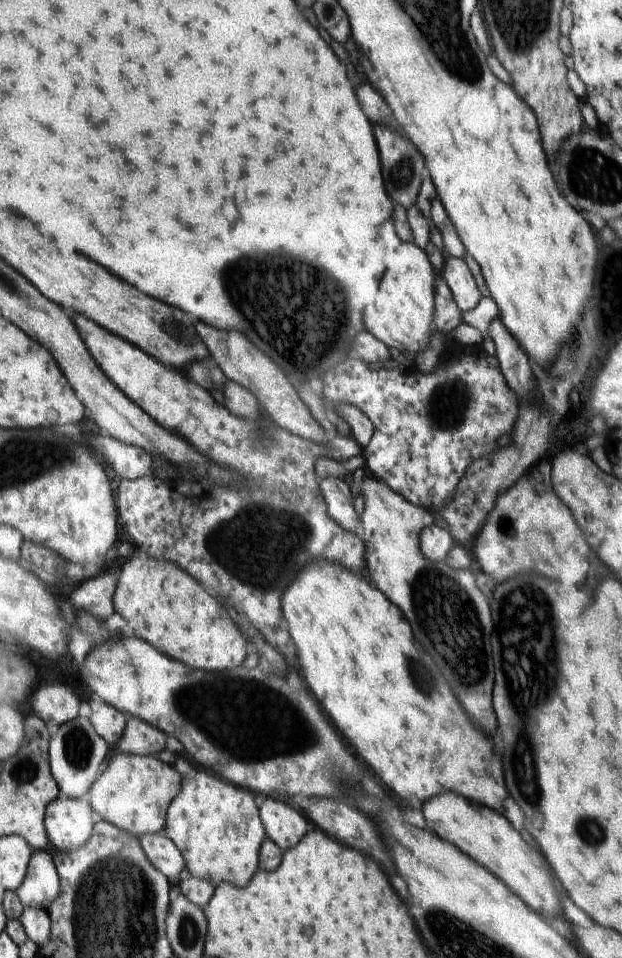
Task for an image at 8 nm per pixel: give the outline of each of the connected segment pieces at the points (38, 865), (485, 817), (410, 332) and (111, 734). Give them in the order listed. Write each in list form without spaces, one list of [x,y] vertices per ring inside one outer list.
[[[37,852],[30,861],[24,884],[16,890],[22,906],[49,909],[60,896],[59,874],[46,852]]]
[[[452,792],[434,796],[424,804],[427,828],[438,838],[457,846],[466,856],[486,867],[531,909],[558,918],[563,913],[553,870],[540,850],[532,848],[514,829],[514,818],[475,802],[464,802]]]
[[[406,242],[396,248],[394,252],[394,264],[386,270],[384,278],[380,280],[380,288],[374,306],[368,306],[364,310],[364,329],[370,332],[374,338],[378,338],[390,348],[397,348],[400,352],[421,353],[430,346],[432,331],[437,330],[432,322],[434,318],[434,278],[439,270],[434,270],[426,252],[420,250],[413,242]]]
[[[93,698],[89,703],[92,708],[90,720],[94,730],[101,734],[110,746],[116,747],[124,734],[128,717],[102,700]]]

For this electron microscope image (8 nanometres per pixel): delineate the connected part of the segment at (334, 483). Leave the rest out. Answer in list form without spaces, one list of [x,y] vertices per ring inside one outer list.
[[[343,477],[319,479],[319,487],[326,503],[328,516],[341,524],[346,532],[354,532],[360,536],[360,517],[354,510],[352,492],[350,486],[344,482]]]

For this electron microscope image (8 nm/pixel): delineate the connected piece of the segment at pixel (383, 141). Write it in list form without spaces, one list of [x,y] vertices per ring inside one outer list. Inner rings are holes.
[[[376,124],[374,126],[374,136],[378,140],[378,150],[380,150],[380,160],[382,160],[382,176],[386,182],[386,192],[390,194],[390,198],[398,204],[402,204],[404,208],[410,208],[416,202],[416,196],[420,192],[420,184],[422,184],[422,170],[424,170],[424,156],[418,152],[418,148],[408,142],[406,138],[402,138],[402,134],[398,134],[396,130],[384,126],[384,124]]]

